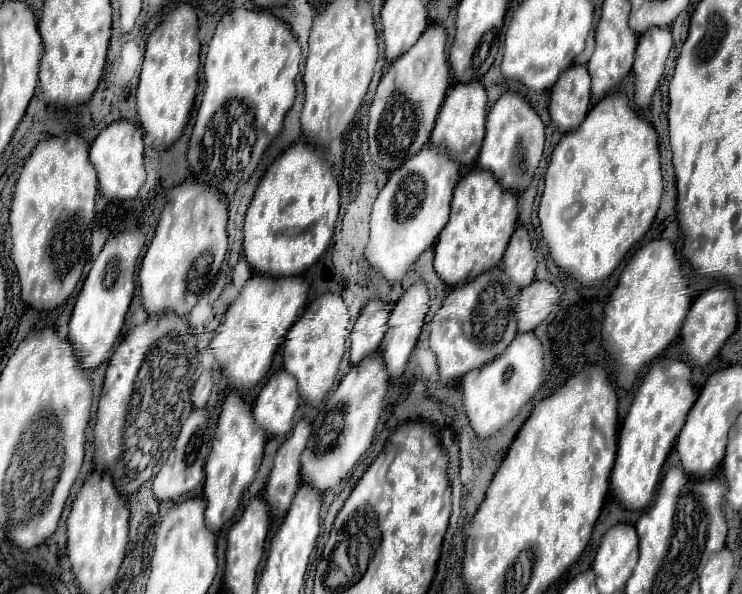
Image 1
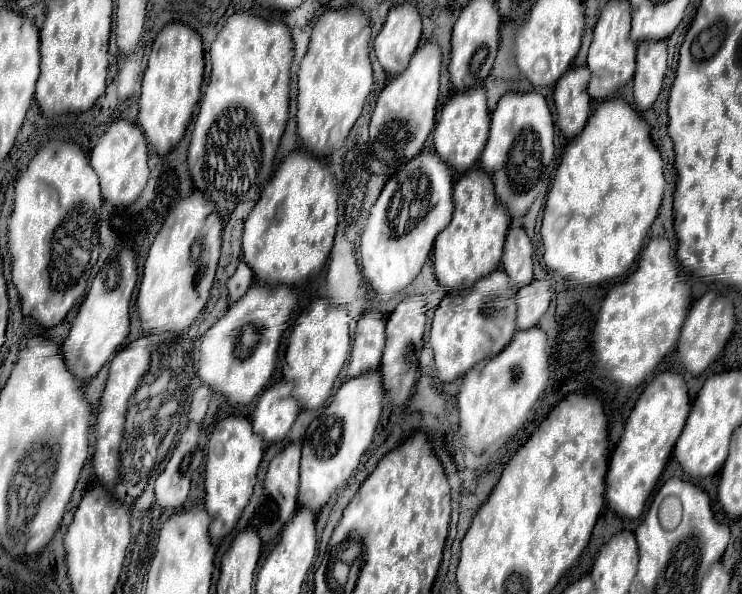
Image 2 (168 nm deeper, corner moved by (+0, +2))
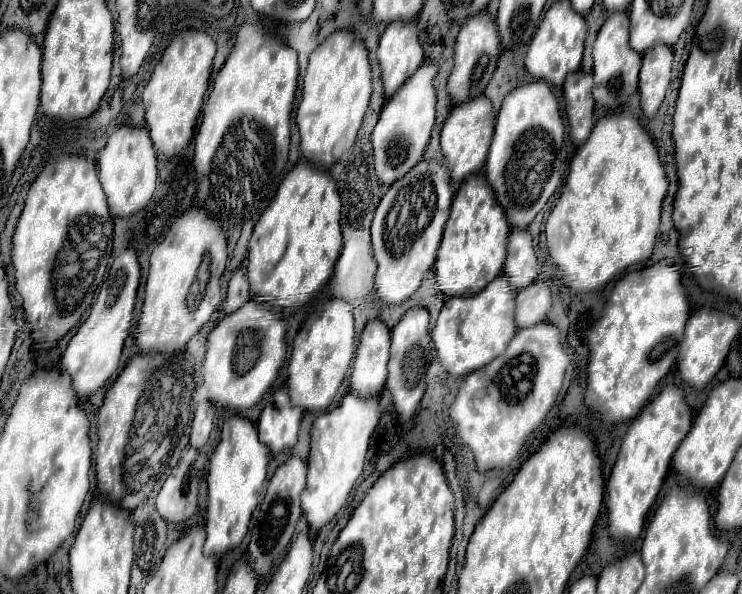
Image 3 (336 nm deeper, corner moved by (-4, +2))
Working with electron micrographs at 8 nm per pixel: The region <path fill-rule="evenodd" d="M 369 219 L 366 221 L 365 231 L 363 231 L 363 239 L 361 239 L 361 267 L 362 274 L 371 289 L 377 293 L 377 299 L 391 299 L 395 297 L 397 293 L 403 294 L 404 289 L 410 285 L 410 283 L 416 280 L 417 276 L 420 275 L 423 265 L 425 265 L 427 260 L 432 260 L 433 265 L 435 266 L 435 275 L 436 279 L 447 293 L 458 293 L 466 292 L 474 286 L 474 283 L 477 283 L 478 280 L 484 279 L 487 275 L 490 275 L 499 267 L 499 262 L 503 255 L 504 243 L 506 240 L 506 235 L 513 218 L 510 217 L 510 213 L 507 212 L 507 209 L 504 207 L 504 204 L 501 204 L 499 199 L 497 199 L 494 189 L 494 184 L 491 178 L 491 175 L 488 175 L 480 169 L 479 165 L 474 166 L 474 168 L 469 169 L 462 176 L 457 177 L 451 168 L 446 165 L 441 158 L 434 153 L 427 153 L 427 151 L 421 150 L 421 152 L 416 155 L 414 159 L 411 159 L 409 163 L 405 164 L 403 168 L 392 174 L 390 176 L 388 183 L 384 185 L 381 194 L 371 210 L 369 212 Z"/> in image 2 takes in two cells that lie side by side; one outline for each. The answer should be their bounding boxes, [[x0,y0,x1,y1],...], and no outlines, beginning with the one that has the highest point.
[[361,150,456,299],[431,165,513,293]]

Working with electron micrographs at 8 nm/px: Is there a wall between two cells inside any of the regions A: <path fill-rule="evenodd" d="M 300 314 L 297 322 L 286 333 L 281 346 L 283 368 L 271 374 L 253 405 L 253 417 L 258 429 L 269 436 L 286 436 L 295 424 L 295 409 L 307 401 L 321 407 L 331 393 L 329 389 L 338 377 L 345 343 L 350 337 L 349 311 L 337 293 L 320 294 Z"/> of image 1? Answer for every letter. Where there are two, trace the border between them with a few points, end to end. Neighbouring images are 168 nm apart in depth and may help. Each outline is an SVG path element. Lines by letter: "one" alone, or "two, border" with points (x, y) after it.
A: two, border (283, 367), (296, 381), (301, 401)

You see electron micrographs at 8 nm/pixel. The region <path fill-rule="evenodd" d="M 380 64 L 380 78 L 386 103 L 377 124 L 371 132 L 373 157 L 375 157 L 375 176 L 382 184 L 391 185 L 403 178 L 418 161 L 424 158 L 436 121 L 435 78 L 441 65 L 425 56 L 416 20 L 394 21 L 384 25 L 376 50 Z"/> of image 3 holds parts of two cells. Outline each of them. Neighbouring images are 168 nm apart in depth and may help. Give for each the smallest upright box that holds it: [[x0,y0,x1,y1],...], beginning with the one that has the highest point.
[[376,20,427,98],[371,60,442,185]]

